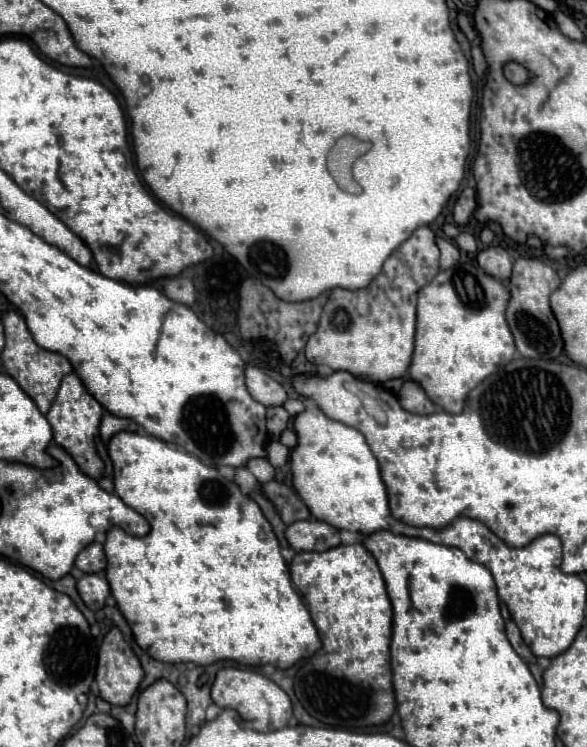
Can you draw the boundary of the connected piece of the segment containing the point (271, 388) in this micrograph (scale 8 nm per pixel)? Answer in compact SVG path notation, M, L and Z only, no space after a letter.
M249 365L245 369L245 381L251 397L255 397L255 401L263 403L265 407L283 405L283 401L287 399L285 389L255 365Z

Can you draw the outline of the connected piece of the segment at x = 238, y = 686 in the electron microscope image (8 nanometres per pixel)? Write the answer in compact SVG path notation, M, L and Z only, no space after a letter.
M223 667L219 669L213 687L211 687L211 699L219 707L235 709L243 721L255 731L275 731L287 725L287 721L293 715L291 699L287 693L275 685L271 679L263 677L254 669L246 667Z

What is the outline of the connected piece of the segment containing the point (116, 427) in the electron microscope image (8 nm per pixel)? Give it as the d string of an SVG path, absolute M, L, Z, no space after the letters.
M105 411L103 419L101 419L99 433L101 433L101 441L109 443L109 439L115 433L119 433L119 431L133 431L133 429L135 429L135 423L131 419L121 419L121 417L115 417L109 411Z

